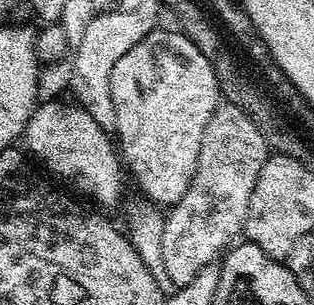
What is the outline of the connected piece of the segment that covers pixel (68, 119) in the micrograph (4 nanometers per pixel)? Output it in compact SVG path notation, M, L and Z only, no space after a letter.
M71 101L63 102L40 102L29 117L27 128L23 130L22 142L27 142L26 150L40 164L43 162L52 171L52 176L60 175L75 183L76 192L84 191L89 198L100 203L96 203L100 208L108 209L123 195L125 167L121 162L120 152L112 136L96 123L86 109Z

